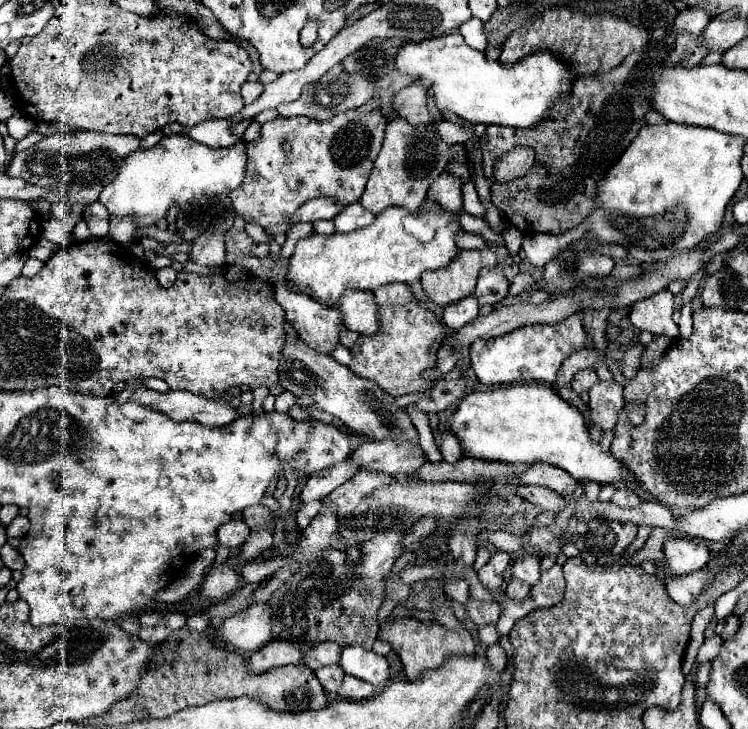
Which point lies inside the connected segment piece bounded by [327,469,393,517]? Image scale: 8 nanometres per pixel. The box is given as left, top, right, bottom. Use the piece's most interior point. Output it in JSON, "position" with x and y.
{"position":[346,498]}

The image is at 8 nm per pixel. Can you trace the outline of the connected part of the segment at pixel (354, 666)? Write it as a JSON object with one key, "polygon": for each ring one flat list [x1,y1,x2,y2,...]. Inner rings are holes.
{"polygon":[[359,645,345,647,343,653,341,653,339,665,347,675,363,679,363,681,367,681,367,683,371,683,375,687,385,685,385,681,389,677,387,659,373,653,373,651,363,649]]}

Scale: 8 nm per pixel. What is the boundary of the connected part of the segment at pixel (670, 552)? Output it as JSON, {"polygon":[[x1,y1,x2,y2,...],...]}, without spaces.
{"polygon":[[669,539,663,547,663,553,673,575,699,571,711,559,709,545,703,539]]}

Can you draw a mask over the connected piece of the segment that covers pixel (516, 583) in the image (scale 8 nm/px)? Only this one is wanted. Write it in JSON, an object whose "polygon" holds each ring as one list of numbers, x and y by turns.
{"polygon":[[511,577,511,579,509,579,509,587,507,587,507,591,505,591,505,593,507,593,511,599,523,601,523,599,527,599,529,591,531,591,531,585,525,585,523,581,519,581,519,579]]}

